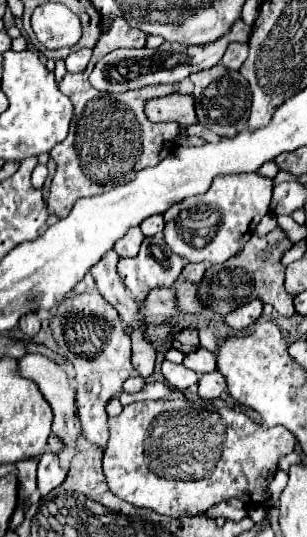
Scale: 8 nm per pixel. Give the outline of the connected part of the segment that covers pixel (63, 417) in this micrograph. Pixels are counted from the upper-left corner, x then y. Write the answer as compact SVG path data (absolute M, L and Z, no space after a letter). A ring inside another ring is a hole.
M27 354L25 358L19 360L19 372L25 376L25 378L31 378L33 382L39 384L39 390L43 392L45 400L51 404L53 408L53 434L63 442L65 448L75 448L77 446L77 438L81 436L81 426L79 426L79 420L77 420L77 404L75 404L75 382L71 378L69 382L69 376L65 372L65 368L53 360L49 360L47 356L43 354Z

